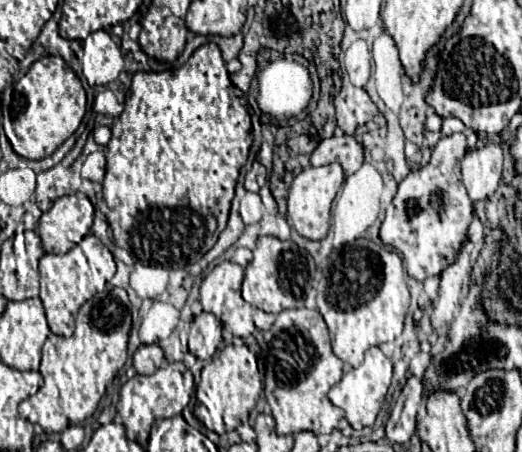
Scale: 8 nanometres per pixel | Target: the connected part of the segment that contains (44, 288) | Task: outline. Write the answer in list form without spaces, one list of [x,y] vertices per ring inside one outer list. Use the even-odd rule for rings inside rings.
[[[92,234],[86,235],[82,241],[64,255],[44,255],[39,261],[40,299],[46,305],[46,317],[52,333],[70,337],[74,333],[74,319],[78,309],[101,292],[109,279],[116,272],[116,263],[112,253]],[[90,261],[102,263],[100,267],[90,265]]]

